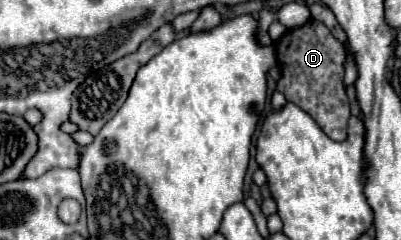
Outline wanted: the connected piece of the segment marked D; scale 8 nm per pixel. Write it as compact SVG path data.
M310 20L300 28L288 30L276 42L276 56L282 70L282 80L278 80L276 86L278 92L282 92L288 102L308 112L332 140L346 140L350 102L344 90L344 44L338 42L324 24Z

